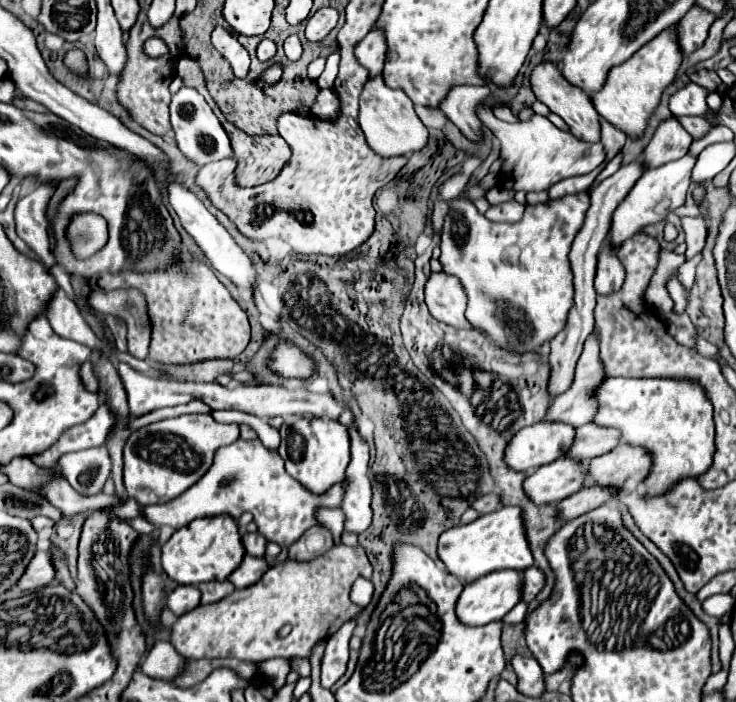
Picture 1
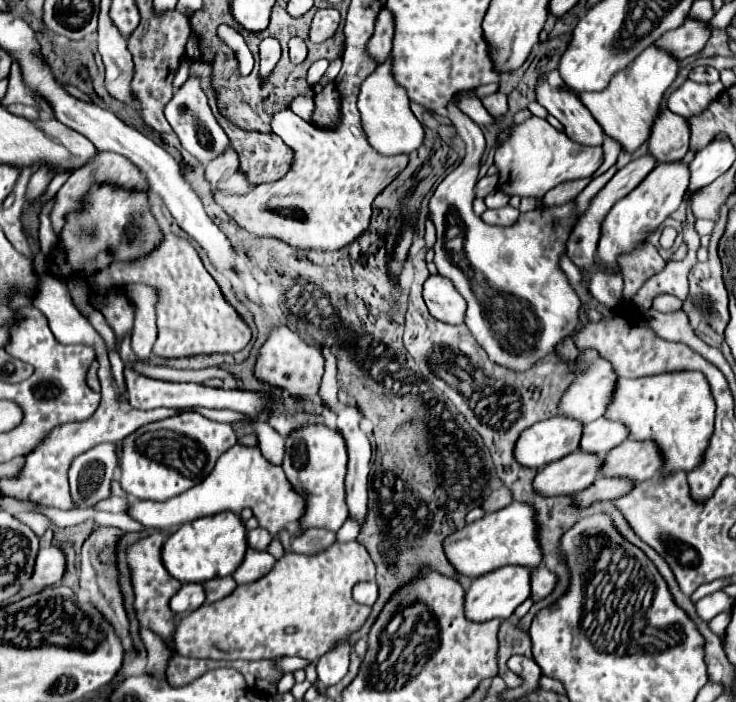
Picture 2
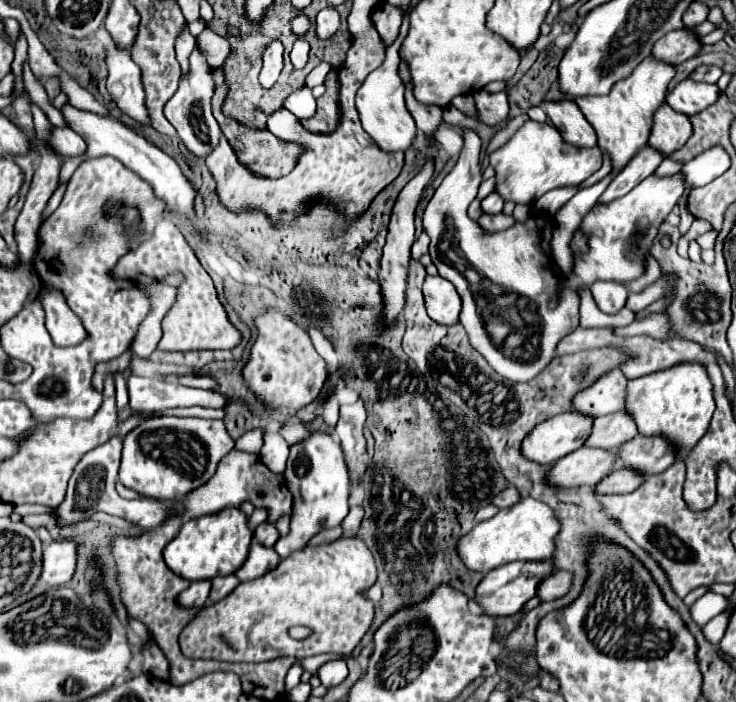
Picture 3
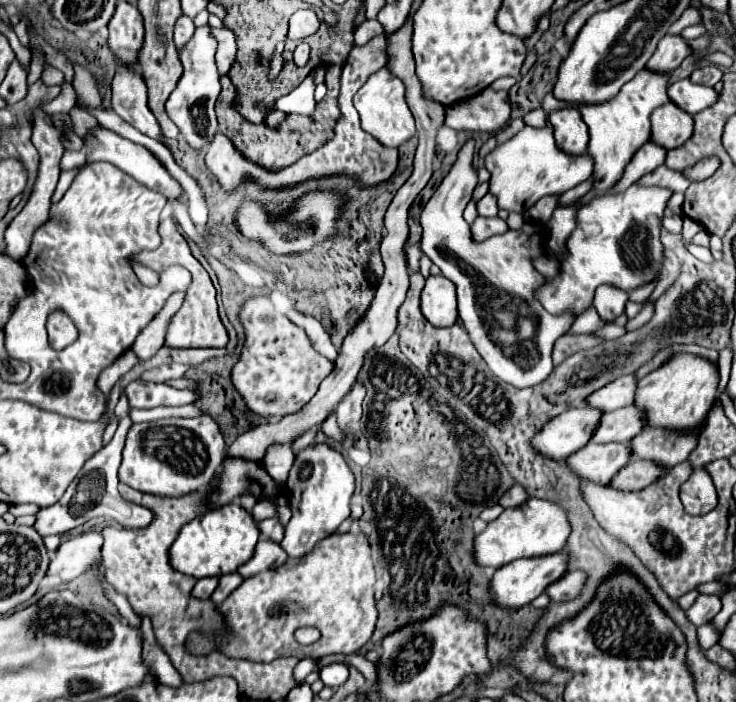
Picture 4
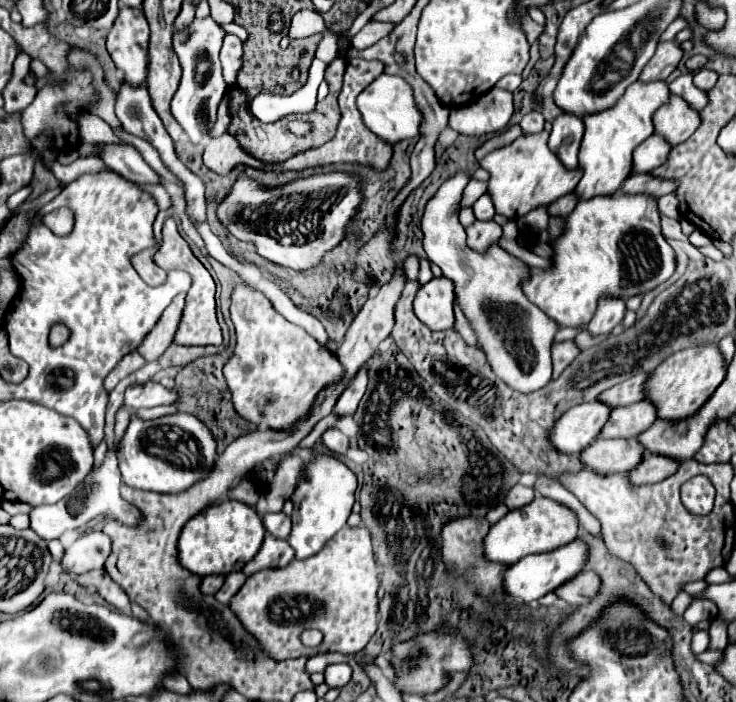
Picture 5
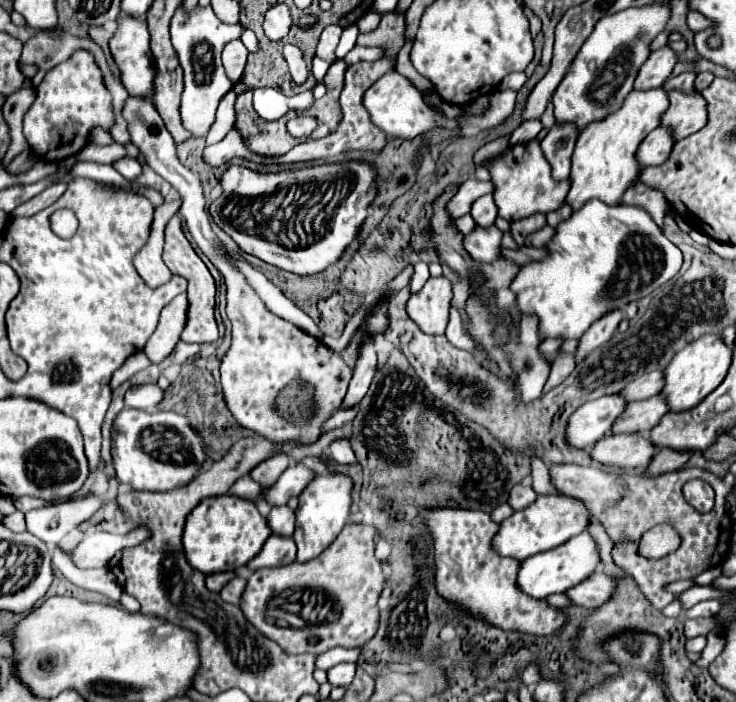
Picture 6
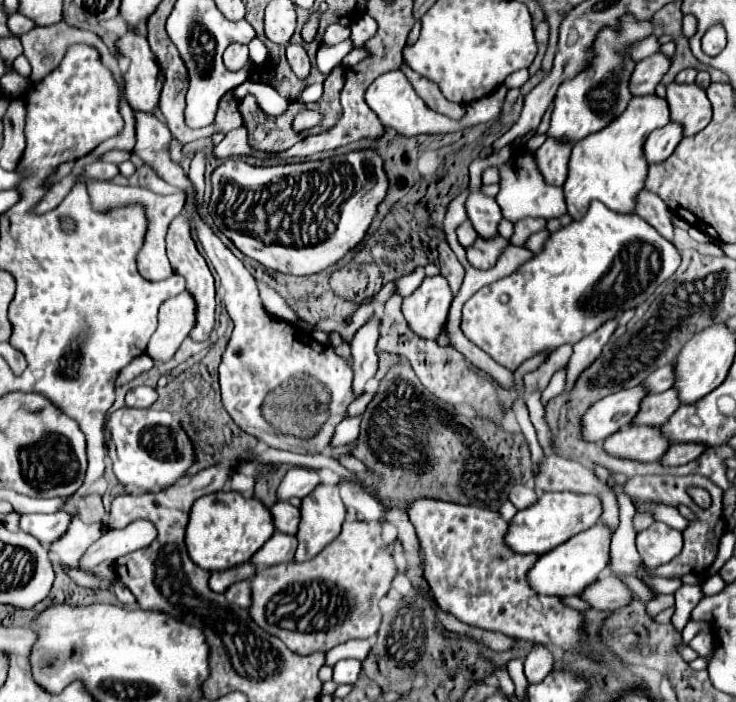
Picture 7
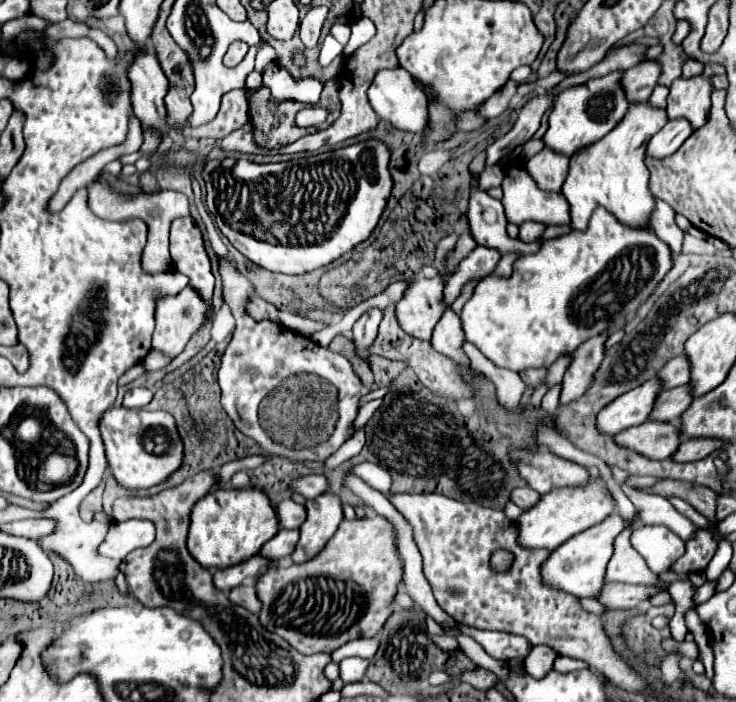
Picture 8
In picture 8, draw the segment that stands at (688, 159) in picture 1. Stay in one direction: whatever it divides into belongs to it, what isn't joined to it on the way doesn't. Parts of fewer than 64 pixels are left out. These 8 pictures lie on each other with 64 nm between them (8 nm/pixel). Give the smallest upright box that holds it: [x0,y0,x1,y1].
[462,206,672,372]

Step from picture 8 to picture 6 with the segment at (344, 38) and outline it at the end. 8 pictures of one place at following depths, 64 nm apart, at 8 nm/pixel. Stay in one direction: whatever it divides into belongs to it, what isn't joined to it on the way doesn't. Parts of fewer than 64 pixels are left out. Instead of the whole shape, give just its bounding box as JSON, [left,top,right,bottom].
[316,24,343,59]

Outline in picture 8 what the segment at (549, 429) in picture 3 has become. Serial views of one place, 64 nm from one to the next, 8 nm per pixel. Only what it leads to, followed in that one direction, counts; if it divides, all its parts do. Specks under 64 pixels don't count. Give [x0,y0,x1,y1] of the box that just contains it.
[596,378,660,434]

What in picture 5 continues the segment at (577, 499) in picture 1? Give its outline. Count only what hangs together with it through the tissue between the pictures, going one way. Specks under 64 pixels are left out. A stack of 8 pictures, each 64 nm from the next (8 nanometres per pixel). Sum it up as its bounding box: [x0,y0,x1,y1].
[628,452,678,486]

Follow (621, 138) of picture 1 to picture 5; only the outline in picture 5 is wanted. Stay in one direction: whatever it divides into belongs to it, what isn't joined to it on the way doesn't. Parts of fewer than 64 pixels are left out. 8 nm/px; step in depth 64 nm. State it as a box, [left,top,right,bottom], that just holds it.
[550,192,580,216]

